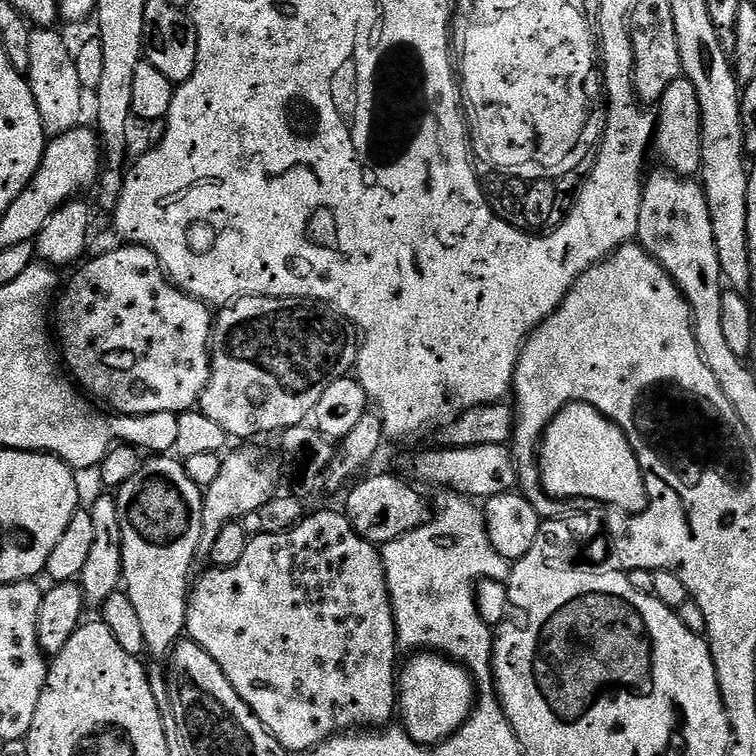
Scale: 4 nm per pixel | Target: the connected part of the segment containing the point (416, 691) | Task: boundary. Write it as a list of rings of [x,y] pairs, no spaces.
[[[416,654],[408,665],[403,665],[398,676],[398,716],[404,719],[403,731],[408,733],[414,744],[435,746],[455,736],[460,727],[472,715],[478,699],[478,689],[467,669],[443,654]]]

